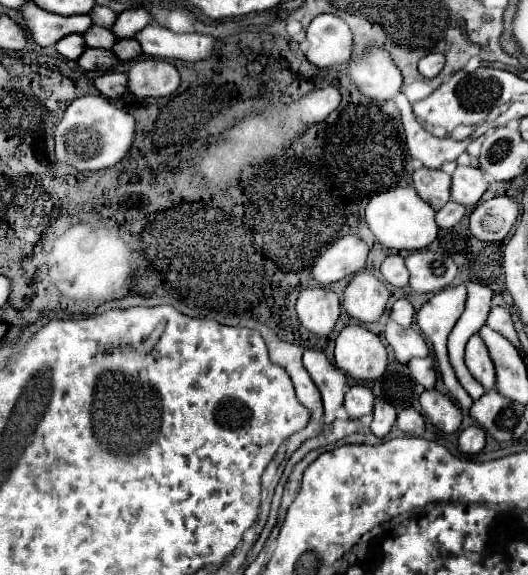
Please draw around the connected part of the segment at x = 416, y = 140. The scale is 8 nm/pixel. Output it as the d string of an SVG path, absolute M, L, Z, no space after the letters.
M399 94L395 98L395 102L397 102L397 108L401 112L401 122L403 122L405 136L407 136L407 148L409 148L413 158L421 160L427 168L439 168L443 162L457 160L457 156L461 156L465 152L471 138L467 138L463 142L457 142L453 138L437 138L437 136L429 134L415 120L411 104L405 98L405 94Z

